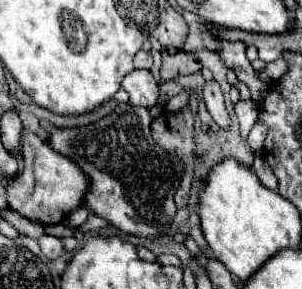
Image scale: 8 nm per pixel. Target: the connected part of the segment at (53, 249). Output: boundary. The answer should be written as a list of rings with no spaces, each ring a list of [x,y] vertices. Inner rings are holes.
[[[41,235],[37,239],[39,247],[41,247],[41,253],[43,257],[47,257],[49,261],[55,261],[57,257],[61,257],[63,253],[63,243],[57,239],[57,237],[51,237],[51,235]]]

